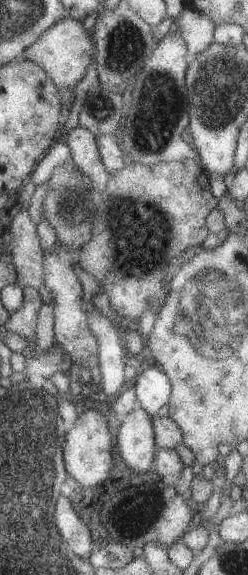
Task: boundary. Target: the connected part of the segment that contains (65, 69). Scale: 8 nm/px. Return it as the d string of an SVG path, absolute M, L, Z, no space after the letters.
M64 16L62 20L58 20L58 24L50 26L42 36L38 36L38 40L32 42L30 48L26 48L18 56L18 60L32 60L40 68L44 68L46 76L52 78L58 90L72 90L84 78L86 68L96 62L96 46L82 28L82 22Z

